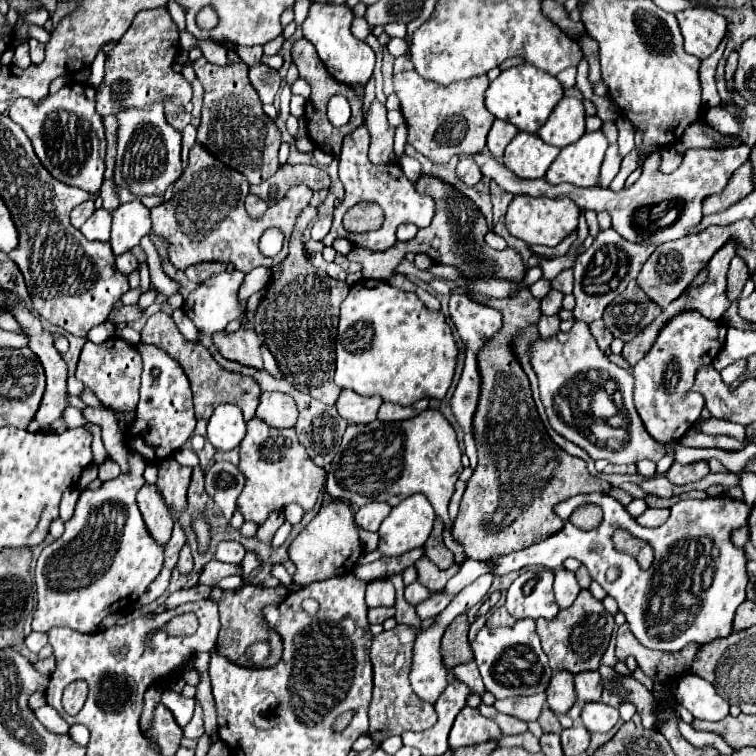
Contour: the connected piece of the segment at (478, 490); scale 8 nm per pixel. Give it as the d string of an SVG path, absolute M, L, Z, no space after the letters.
M520 291L512 299L470 295L474 301L490 305L504 315L504 327L478 353L482 375L482 395L474 415L478 467L468 481L458 517L452 523L452 537L464 549L466 557L486 561L494 555L520 551L560 531L562 519L554 513L556 503L576 493L608 493L612 485L592 477L580 457L572 457L560 449L538 417L530 381L514 355L512 339L518 331L538 325L542 317L540 301L530 291Z

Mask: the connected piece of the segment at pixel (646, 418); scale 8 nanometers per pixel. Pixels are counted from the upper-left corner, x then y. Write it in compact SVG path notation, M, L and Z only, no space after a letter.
M680 311L680 315L674 315L668 323L664 323L664 327L660 329L648 355L644 355L644 359L640 359L634 365L634 371L632 371L632 375L634 375L634 405L636 405L640 419L644 421L646 431L658 443L678 441L680 435L684 435L694 425L694 421L700 417L700 413L704 409L704 397L700 393L692 391L694 375L700 365L712 363L714 357L720 353L720 349L724 347L724 341L726 341L726 331L728 331L728 325L722 319L712 321L712 319L704 319L704 315L700 315L698 311Z

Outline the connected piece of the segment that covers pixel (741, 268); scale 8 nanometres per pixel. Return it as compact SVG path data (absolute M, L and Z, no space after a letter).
M734 257L730 263L730 271L728 271L728 297L730 299L738 299L740 291L748 279L748 267L740 257Z

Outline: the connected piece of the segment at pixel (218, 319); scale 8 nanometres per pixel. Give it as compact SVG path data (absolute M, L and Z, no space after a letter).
M220 273L200 283L184 303L186 315L196 329L204 335L226 329L226 325L240 315L238 287L244 281L244 273Z

